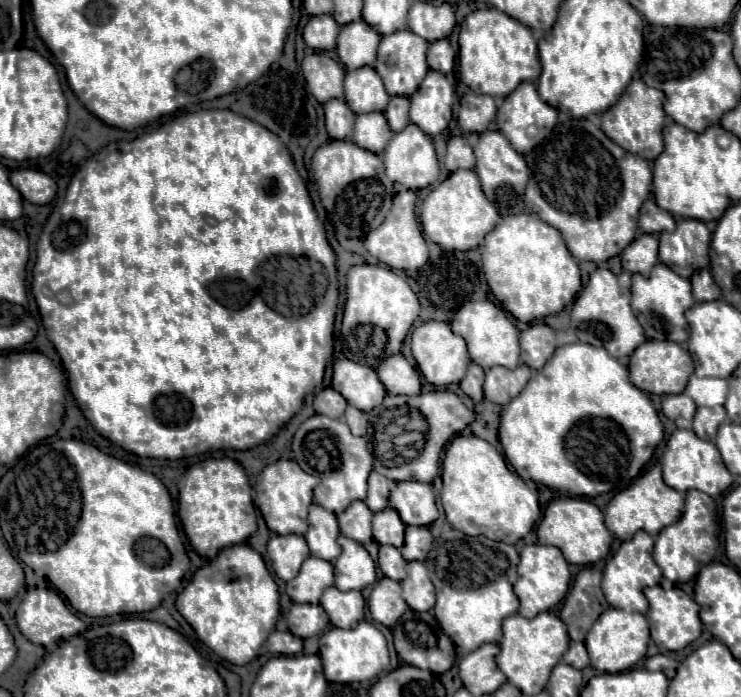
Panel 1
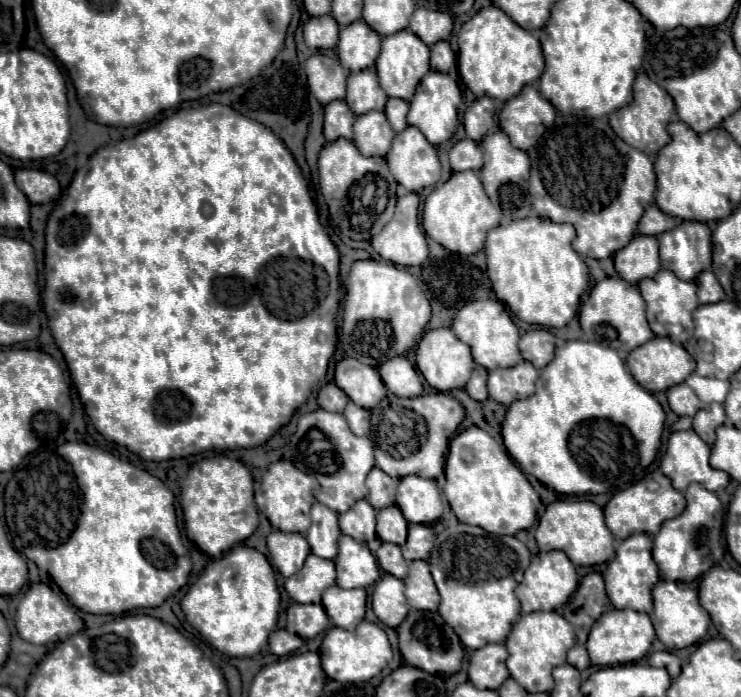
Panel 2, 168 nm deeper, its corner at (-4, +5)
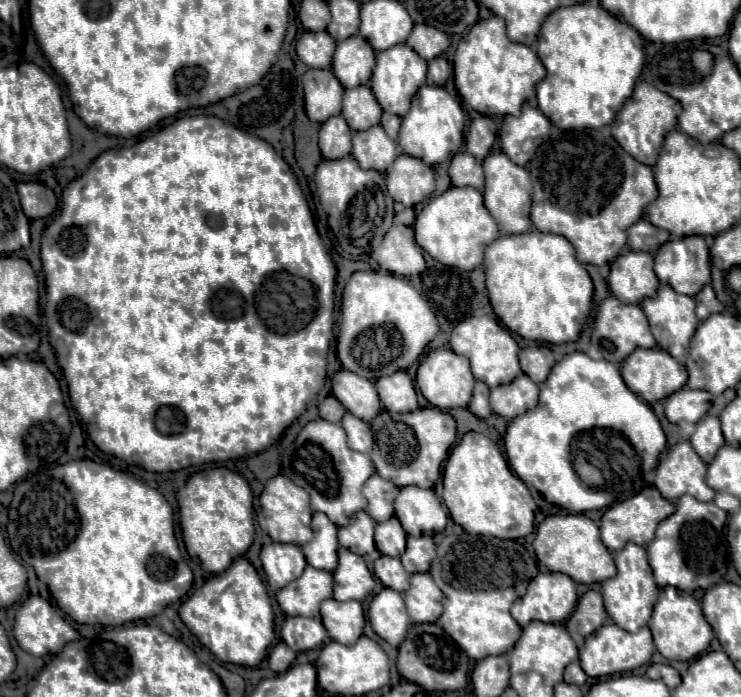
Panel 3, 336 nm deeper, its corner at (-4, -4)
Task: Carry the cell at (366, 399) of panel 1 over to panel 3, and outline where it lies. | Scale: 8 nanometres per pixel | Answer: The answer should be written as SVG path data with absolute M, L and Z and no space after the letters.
M338 370L332 376L332 394L348 412L366 422L370 422L382 408L374 384L348 370Z

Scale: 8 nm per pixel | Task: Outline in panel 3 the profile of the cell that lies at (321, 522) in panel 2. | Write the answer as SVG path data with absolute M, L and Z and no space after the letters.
M314 512L310 528L314 532L314 538L306 546L302 546L308 564L326 572L334 572L338 564L338 526L332 524L324 514Z

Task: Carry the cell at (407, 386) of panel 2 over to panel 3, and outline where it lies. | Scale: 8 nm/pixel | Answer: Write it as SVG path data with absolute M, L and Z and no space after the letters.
M404 370L394 372L390 376L382 376L376 382L376 388L388 412L412 412L418 408L414 384Z

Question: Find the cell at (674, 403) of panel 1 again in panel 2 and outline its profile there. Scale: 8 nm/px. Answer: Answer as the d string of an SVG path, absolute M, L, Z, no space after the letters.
M680 383L676 387L670 387L666 391L668 395L668 405L670 409L676 413L676 415L690 415L694 417L700 409L704 409L706 405L698 399L698 395L686 385L686 383Z

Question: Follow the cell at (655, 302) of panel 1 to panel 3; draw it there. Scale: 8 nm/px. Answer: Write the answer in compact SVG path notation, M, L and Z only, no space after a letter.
M662 284L658 288L658 294L654 298L648 298L644 300L642 304L642 310L646 312L648 316L648 322L650 322L650 328L652 328L652 334L658 342L658 346L666 352L670 352L672 356L684 356L690 348L690 338L692 338L692 332L696 330L698 326L698 320L696 320L696 302L694 298L690 296L684 296L684 294L678 294L674 292L668 284Z

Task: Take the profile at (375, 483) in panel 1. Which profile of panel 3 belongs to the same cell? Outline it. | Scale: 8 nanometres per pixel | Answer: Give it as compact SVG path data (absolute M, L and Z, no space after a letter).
M372 474L366 484L364 484L364 496L368 500L368 508L366 512L376 520L376 522L384 522L388 518L394 516L394 498L398 496L398 486L394 486L392 482L380 478L378 474Z

